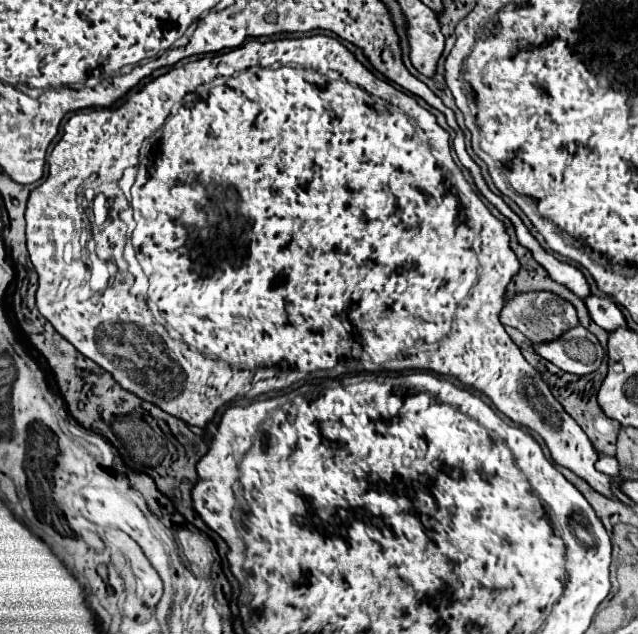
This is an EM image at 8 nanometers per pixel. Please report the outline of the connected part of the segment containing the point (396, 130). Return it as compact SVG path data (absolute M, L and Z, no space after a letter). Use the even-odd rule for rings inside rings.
M313 35L313 37L309 37L309 39L277 39L277 41L267 41L267 43L259 43L259 41L255 41L255 39L253 39L253 41L247 41L247 43L245 43L245 45L241 45L241 47L235 47L235 49L231 49L231 51L227 51L227 53L217 53L217 55L205 55L205 57L201 57L201 59L195 59L195 61L189 61L189 63L181 63L181 65L175 65L175 67L173 67L173 69L171 69L171 71L167 71L167 73L165 73L165 75L161 75L161 77L157 77L157 79L153 79L153 81L151 81L151 83L147 83L147 85L145 85L145 87L143 87L143 89L141 89L141 91L135 91L135 93L133 93L133 95L129 95L129 97L127 97L127 99L125 99L125 103L121 103L121 105L117 105L117 107L107 107L107 109L91 109L91 111L83 111L83 113L75 113L75 115L73 115L73 117L71 117L71 119L69 119L69 121L67 121L67 125L65 125L65 133L63 133L63 137L61 137L61 141L59 141L59 143L57 143L57 145L55 145L55 147L53 147L53 151L51 151L51 155L49 155L49 177L47 177L47 179L45 179L45 181L43 181L43 183L41 183L41 185L39 185L39 187L37 187L37 189L33 189L33 191L31 191L31 195L29 195L29 201L27 201L27 211L25 211L25 219L27 219L27 249L29 249L29 257L31 257L31 263L33 263L33 267L35 267L35 271L37 271L37 275L39 275L39 289L37 289L37 309L39 309L39 313L41 313L41 315L43 315L43 317L45 317L45 319L47 319L47 321L49 321L49 323L51 323L51 325L53 325L53 327L55 327L55 331L57 331L57 333L59 333L59 335L61 335L61 337L65 337L65 339L67 339L67 341L69 341L69 343L71 343L71 345L73 345L73 347L75 347L75 349L77 349L77 351L79 351L79 353L83 353L83 355L85 355L85 357L89 357L89 359L91 359L91 361L95 361L95 363L97 363L97 365L99 365L99 367L103 367L103 369L105 369L105 371L109 371L109 373L111 373L111 375L113 375L113 379L115 379L115 381L117 381L117 383L119 383L119 385L121 385L121 387L123 387L123 389L125 389L125 391L131 391L131 393L135 393L135 395L137 395L137 397L141 397L141 399L143 399L143 401L149 401L149 403L153 403L153 405L157 405L157 407L161 407L161 409L163 409L163 411L167 411L167 413L169 413L169 415L175 415L175 417L179 417L179 419L181 419L181 421L185 421L185 423L187 423L187 425L193 425L193 427L201 427L201 429L205 429L205 427L207 427L207 425L209 425L209 423L211 423L211 421L213 421L213 417L215 417L215 413L217 413L217 409L221 409L221 407L223 407L223 405L227 405L227 403L229 403L229 401L233 401L233 399L235 399L235 397L245 397L245 399L253 399L253 397L257 397L257 395L263 395L263 393L271 393L271 391L283 391L283 389L289 389L289 387L291 387L291 385L293 385L293 383L297 383L297 381L307 381L307 379L315 379L315 377L317 377L317 379L327 379L327 377L333 377L333 375L335 375L335 373L329 373L329 371L335 371L335 369L345 369L345 371L349 371L349 373L359 373L359 371L371 371L371 373L377 373L377 371L379 371L379 369L381 369L381 371L403 371L403 369L419 369L419 371L433 371L433 373L437 373L437 375L449 375L449 377L457 377L457 379L459 379L459 381L461 381L461 383L463 383L463 385L469 385L469 387L473 387L473 389L477 389L477 391L481 391L481 393L485 393L485 395L487 395L487 397L489 397L489 399L491 399L491 401L493 401L493 405L495 405L495 407L497 407L497 409L499 409L499 411L501 411L501 413L503 413L503 415L507 415L507 417L509 417L509 419L511 419L511 421L515 421L515 423L517 423L517 425L521 425L521 427L527 427L527 429L529 429L529 431L533 431L533 433L537 433L537 435L541 435L541 437L543 437L543 441L545 441L545 445L547 445L547 447L549 447L549 451L551 451L551 457L553 457L553 461L555 461L555 463L557 463L557 465L561 465L561 467L565 467L565 469L569 469L569 471L573 471L573 473L575 473L575 475L577 475L577 477L581 477L581 479L583 479L583 481L587 481L587 483L589 483L589 485L591 485L591 487L593 487L593 489L595 489L595 491L597 491L597 493L599 493L599 495L603 495L603 497L607 497L607 499L615 499L615 501L617 501L617 497L615 497L615 495L613 495L613 491L611 491L611 477L609 477L609 475L603 475L603 473L599 473L599 471L597 471L597 469L595 469L595 461L597 461L597 459L599 459L599 453L597 453L597 449L595 449L595 447L593 447L593 443L591 443L591 441L589 441L589 437L587 437L587 435L585 435L585 433L583 433L583 429L581 429L581 427L579 427L579 425L577 425L577 423L575 423L575 421L573 421L573 417L571 417L571 415L567 415L567 413L565 413L565 409L563 409L563 407L561 407L561 405L559 405L559 401L557 401L557 399L555 399L555 397L553 397L553 395L551 395L551 389L549 389L549 387L547 387L547 383L545 383L545 381L543 381L543 379L541 379L541 375L539 375L539 373L537 373L537 371L535 371L535 369L533 369L533 367L531 367L531 365L529 365L529 363L527 363L527 361L525 361L525 357L523 357L523 355L521 355L521 351L519 351L519 347L517 347L517 345L515 345L515 343L513 343L513 341L511 341L511 337L509 337L509 335L507 335L507 333L505 333L505 329L503 329L503 325L501 325L501 323L499 323L499 313L501 313L501 309L503 309L503 305L505 305L505 299L503 299L503 297L505 297L505 289L507 289L507 285L509 285L509 283L511 283L511 279L513 279L513 277L515 277L515 275L517 275L517 273L519 273L519 269L521 269L521 263L519 263L519 261L517 261L517 257L515 257L515 253L513 253L513 249L511 249L511 267L495 267L495 273L479 273L479 263L477 263L477 253L475 253L475 249L473 249L473 243L475 243L475 237L477 237L477 231L475 231L475 229L471 229L471 227L469 227L469 223L478 223L478 224L479 224L479 226L480 226L480 227L479 227L479 229L483 229L483 221L481 221L481 215L477 215L477 209L471 209L471 199L475 199L475 197L477 197L477 195L475 195L475 191L473 191L473 187L471 187L471 185L469 185L469 181L467 181L467 179L465 179L465 177L463 177L463 173L461 173L461 169L459 169L459 167L457 167L457 165L455 165L455 161L453 161L453 157L451 157L451 145L449 145L449 133L447 133L447 131L445 131L445 129L441 129L441 127L439 127L439 125L437 125L437 119L435 119L435 115L433 115L433 113L429 113L429 111L427 111L427 109L425 109L425 107L421 107L421 105L419 105L419 103L417 103L417 101L415 101L415 99L413 99L413 97L411 97L411 95L407 95L407 93L403 93L403 91L399 91L399 89L395 89L395 87L393 87L393 85L391 85L391 83L387 83L387 81L383 81L383 79L379 79L379 77L375 77L375 75L373 75L373 73L371 73L371 71L369 71L369 69L367 69L367 67L365 67L365 65L363 65L363 63L359 63L359 61L357 61L357 59L355 59L355 55L353 55L353 53L351 53L351 51L349 51L349 49L347 49L347 47L345 47L345 45L341 45L341 43L339 43L339 41L337 41L337 39L333 39L333 37L329 37L329 35ZM197 87L203 87L203 93L191 93L191 95L187 95L187 91L190 91L190 92L195 92L195 90L196 90L196 89L197 89Z

